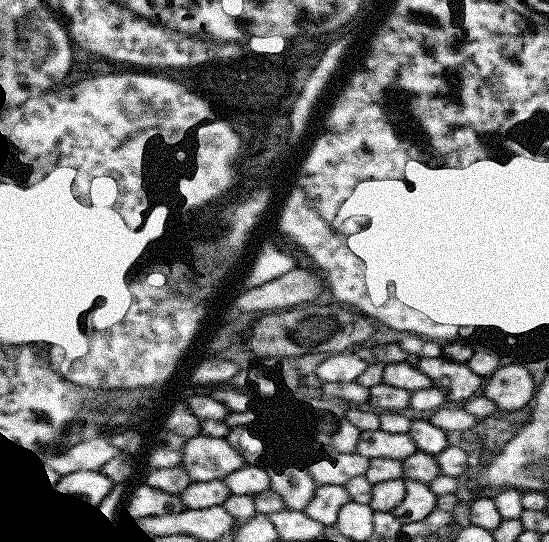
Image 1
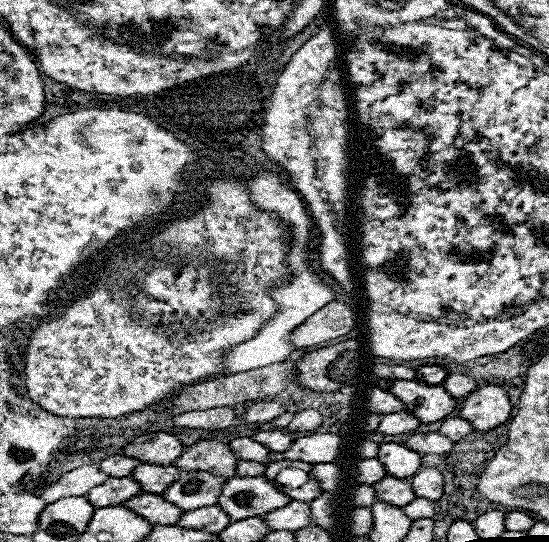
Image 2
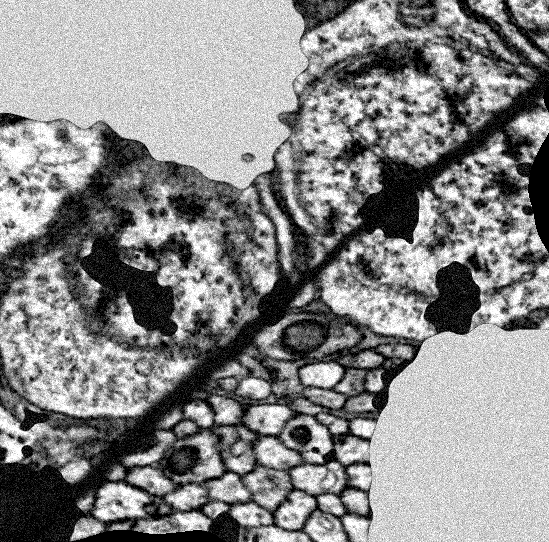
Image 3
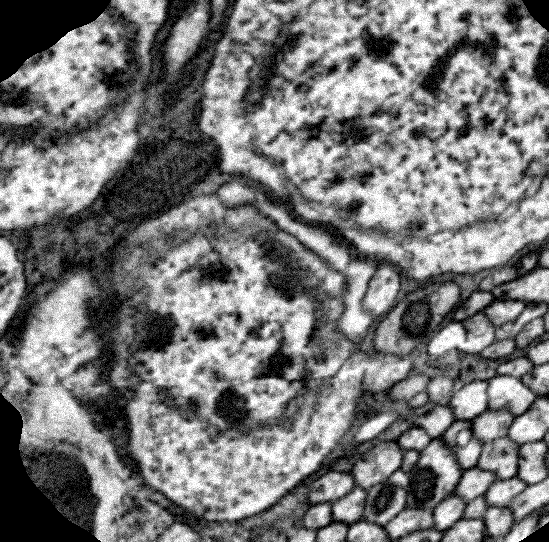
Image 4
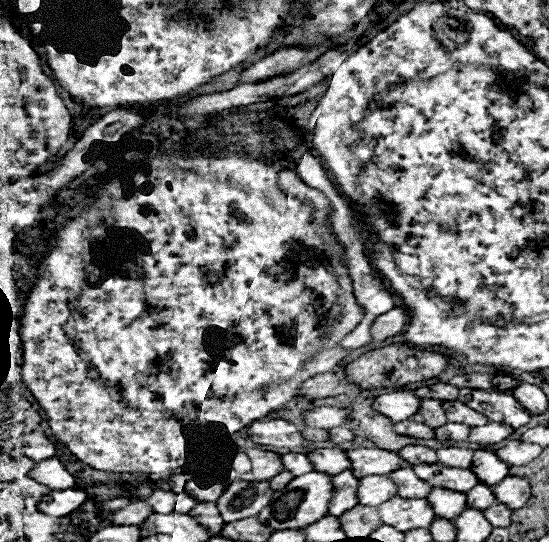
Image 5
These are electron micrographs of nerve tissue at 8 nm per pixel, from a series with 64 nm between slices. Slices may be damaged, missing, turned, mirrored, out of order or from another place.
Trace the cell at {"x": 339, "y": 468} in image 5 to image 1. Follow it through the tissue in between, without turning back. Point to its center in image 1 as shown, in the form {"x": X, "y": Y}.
{"x": 238, "y": 403}

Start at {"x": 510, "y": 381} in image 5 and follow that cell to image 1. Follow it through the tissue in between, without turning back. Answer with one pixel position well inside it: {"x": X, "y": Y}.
{"x": 458, "y": 352}

